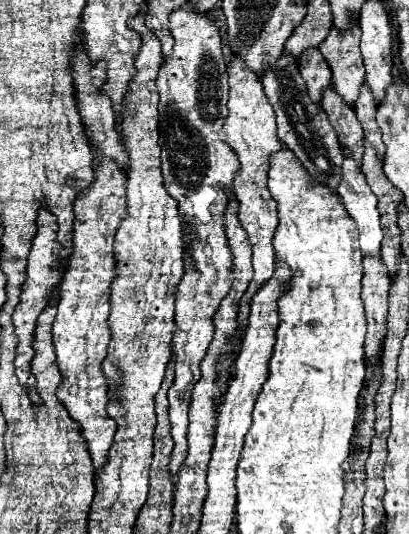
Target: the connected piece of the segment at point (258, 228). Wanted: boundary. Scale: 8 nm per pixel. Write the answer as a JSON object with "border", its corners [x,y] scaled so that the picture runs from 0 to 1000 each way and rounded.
{"border":[[[570,110],[560,122],[560,219],[550,223],[545,234],[545,264],[579,287],[584,301],[589,301],[589,320],[579,324],[575,335],[575,365],[584,376],[584,414],[589,425],[604,436],[604,448],[614,455],[619,466],[619,504],[623,504],[623,519],[614,522],[599,552],[589,556],[584,567],[584,590],[579,590],[579,605],[584,616],[579,624],[560,635],[560,642],[570,646],[570,657],[555,665],[540,665],[531,672],[531,725],[550,728],[565,713],[565,691],[570,680],[579,672],[584,650],[594,642],[594,627],[599,627],[599,612],[604,612],[604,594],[609,594],[609,567],[614,556],[638,541],[638,534],[648,534],[648,526],[658,519],[667,519],[672,507],[672,466],[667,466],[667,440],[672,440],[672,425],[677,425],[677,388],[667,369],[658,365],[653,354],[653,324],[658,324],[658,298],[687,283],[692,268],[677,257],[677,234],[672,234],[672,208],[658,197],[648,174],[643,174],[643,159],[638,148],[619,137],[599,129],[599,118],[589,110]]]}

